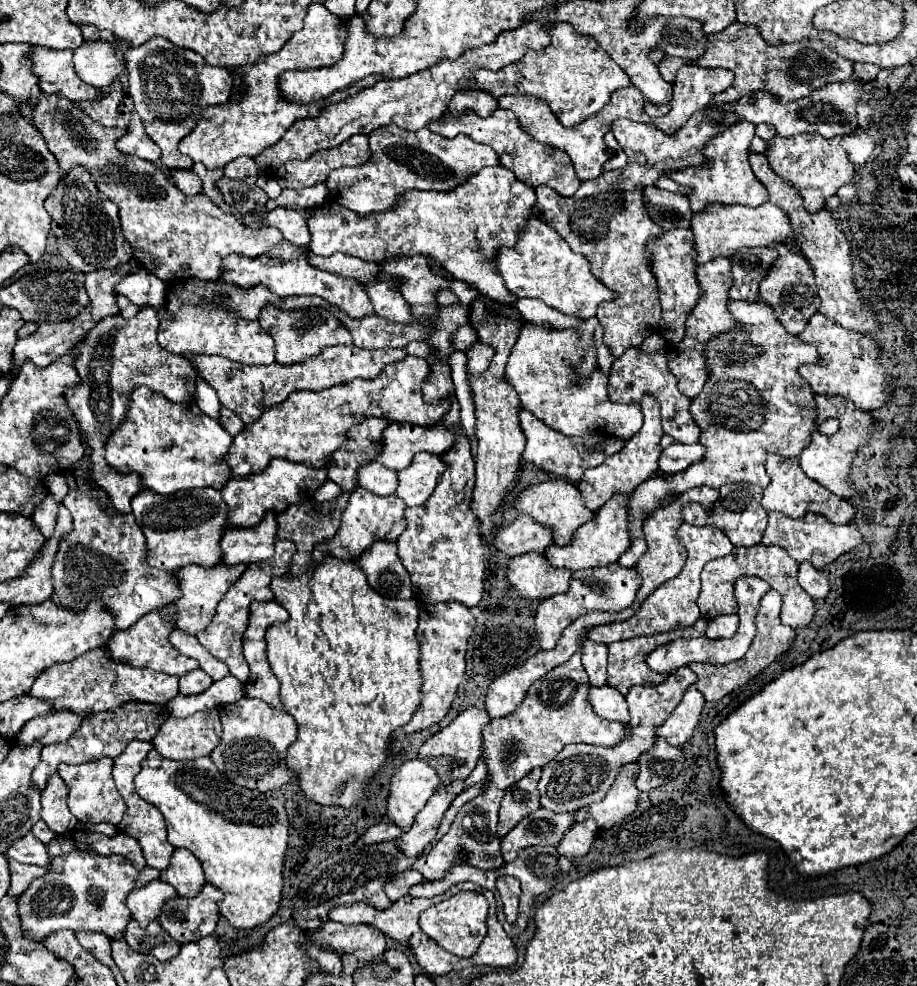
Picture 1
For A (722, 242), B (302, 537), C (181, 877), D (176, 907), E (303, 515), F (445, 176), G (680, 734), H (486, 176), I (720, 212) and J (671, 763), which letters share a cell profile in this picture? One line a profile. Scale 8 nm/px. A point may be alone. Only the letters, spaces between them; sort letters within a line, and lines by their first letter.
A I
B E
C
D
F
G
H
J

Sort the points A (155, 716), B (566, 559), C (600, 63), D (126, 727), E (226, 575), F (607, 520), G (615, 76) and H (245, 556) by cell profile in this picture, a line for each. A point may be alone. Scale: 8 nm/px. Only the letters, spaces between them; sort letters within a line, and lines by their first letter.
A D
B F
C G
E
H

